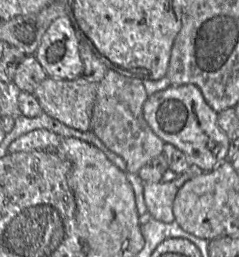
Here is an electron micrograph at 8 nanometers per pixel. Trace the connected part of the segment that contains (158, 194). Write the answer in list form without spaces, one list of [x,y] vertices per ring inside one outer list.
[[[191,167],[171,181],[145,183],[144,200],[147,206],[147,212],[151,217],[163,223],[173,222],[173,202],[178,190],[187,180],[199,172],[203,171]]]

